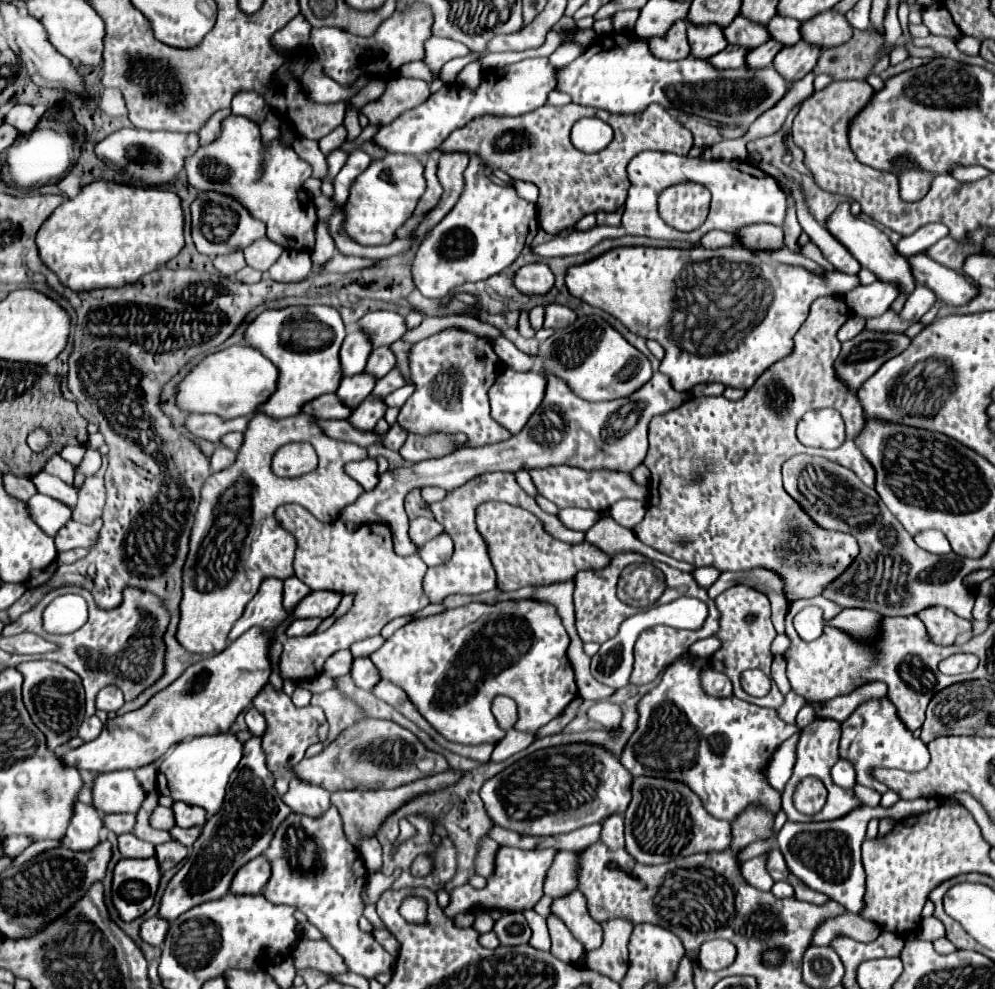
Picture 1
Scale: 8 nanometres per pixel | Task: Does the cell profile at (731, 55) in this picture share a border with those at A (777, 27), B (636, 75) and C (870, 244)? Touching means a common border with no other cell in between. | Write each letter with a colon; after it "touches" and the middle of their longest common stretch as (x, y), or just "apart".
A: apart
B: touches (724, 68)
C: apart

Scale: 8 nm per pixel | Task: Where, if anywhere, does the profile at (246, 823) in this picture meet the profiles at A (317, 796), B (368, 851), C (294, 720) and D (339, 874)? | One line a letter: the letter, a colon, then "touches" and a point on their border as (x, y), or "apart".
A: touches (286, 803)
B: apart
C: touches (266, 759)
D: touches (274, 833)

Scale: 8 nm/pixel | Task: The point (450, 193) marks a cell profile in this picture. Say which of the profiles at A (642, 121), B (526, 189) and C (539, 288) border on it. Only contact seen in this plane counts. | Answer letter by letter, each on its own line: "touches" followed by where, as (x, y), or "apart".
A: touches (455, 151)
B: apart
C: apart

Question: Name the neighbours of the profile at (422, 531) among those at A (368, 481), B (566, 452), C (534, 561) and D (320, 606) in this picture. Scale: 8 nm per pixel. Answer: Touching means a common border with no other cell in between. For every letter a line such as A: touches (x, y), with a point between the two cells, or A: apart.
A: apart
B: touches (409, 538)
C: apart
D: apart

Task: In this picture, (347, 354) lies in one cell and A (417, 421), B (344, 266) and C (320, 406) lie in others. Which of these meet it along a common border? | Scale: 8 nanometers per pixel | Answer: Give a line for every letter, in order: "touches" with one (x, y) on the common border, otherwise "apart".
A: apart
B: apart
C: apart

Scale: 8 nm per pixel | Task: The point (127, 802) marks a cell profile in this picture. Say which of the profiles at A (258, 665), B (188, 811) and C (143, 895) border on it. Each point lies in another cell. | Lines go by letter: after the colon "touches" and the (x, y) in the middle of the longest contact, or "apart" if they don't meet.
A: touches (117, 770)
B: apart
C: apart

